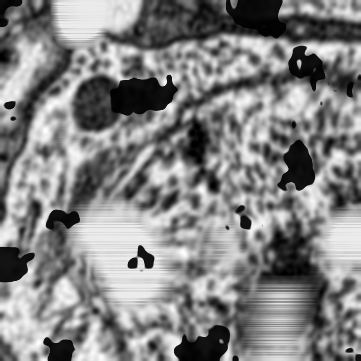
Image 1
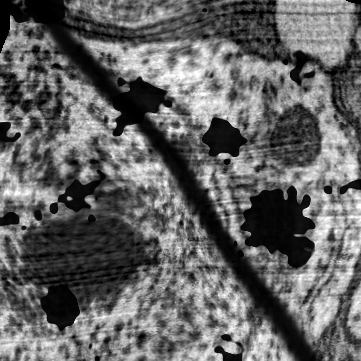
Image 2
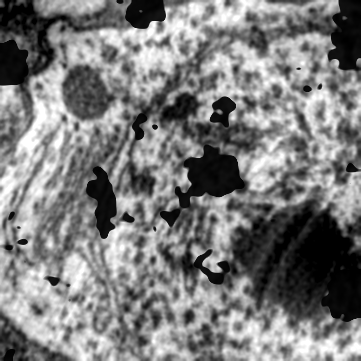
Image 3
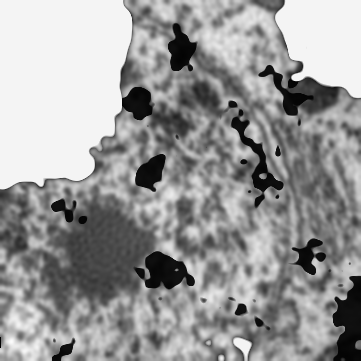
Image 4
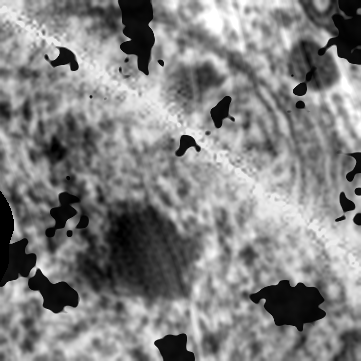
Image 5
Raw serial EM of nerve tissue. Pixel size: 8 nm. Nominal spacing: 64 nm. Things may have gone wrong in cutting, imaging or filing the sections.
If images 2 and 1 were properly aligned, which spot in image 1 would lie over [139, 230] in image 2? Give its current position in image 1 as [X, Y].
[264, 276]

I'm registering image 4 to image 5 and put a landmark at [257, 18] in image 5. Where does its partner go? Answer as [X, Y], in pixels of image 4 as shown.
[259, 41]

